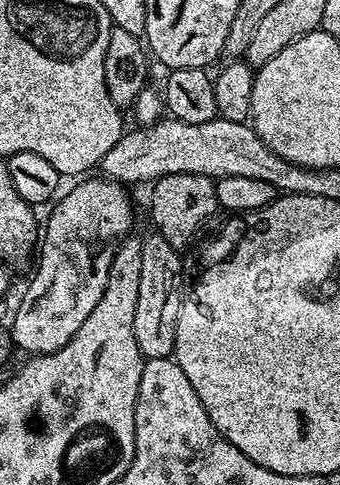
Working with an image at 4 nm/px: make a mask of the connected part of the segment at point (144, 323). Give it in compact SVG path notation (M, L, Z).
M158 235L148 236L141 251L141 288L137 291L137 311L133 311L133 335L137 339L137 347L144 358L171 357L175 351L177 335L177 319L179 307L183 304L184 294L179 293L179 276L183 273L183 265L179 262L180 250L172 247L167 240Z

